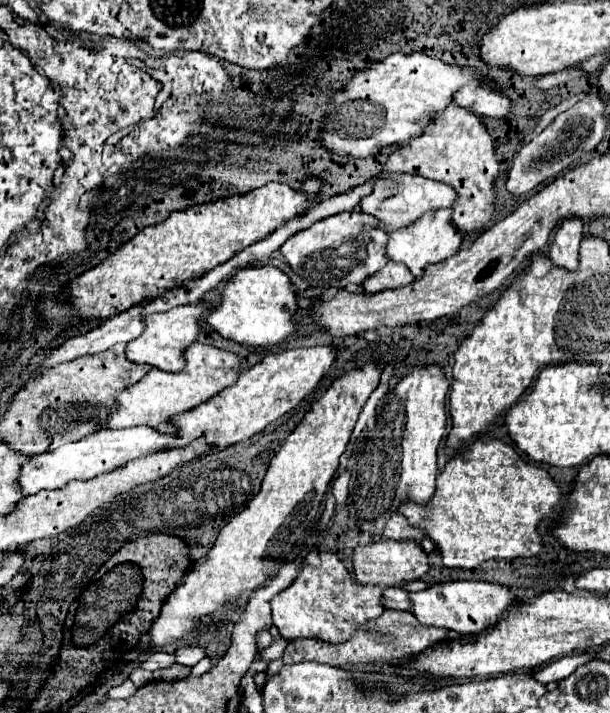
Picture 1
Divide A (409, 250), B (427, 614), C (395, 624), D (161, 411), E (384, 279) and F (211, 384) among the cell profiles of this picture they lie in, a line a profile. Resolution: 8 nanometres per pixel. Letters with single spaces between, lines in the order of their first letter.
A
B
C
D F
E

